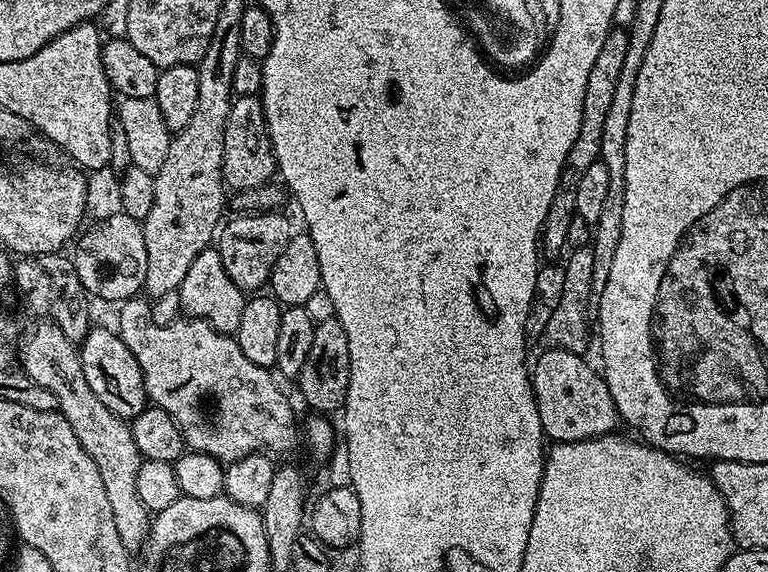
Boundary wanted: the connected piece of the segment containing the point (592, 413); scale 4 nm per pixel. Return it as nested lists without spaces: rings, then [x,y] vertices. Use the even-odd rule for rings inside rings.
[[[549,347],[536,362],[533,361],[530,372],[532,392],[535,394],[545,437],[555,443],[607,436],[615,433],[616,424],[621,423],[603,375],[597,369],[595,372],[584,359],[577,352]]]

